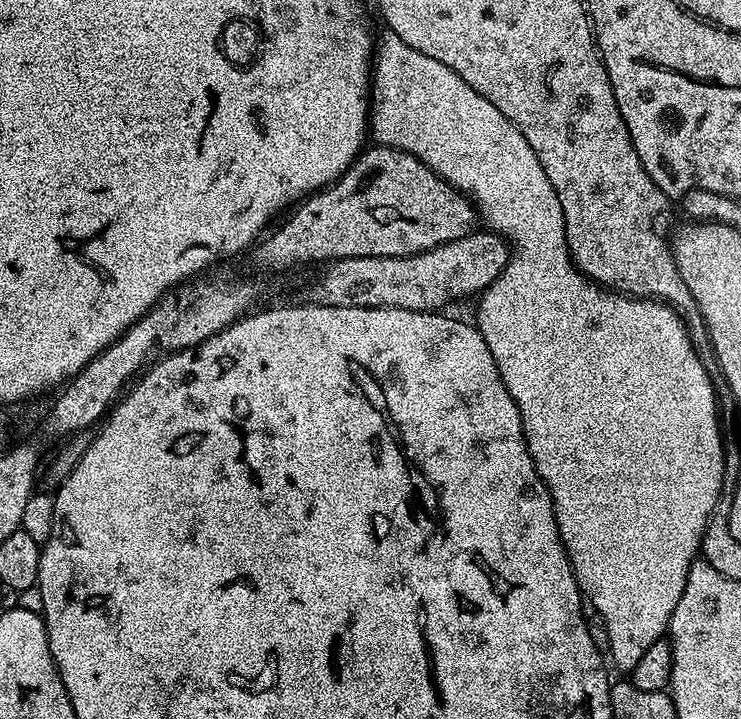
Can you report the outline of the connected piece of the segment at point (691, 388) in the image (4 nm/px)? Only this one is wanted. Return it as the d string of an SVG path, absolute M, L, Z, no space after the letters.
M385 31L383 35L381 40L379 37L378 47L374 52L370 89L371 139L376 139L373 141L377 145L414 154L414 158L430 166L434 174L463 192L478 209L479 219L483 223L485 220L488 223L485 225L497 236L505 237L512 247L504 272L498 274L496 281L485 288L479 297L481 300L476 308L474 323L482 338L486 338L486 346L490 346L490 354L494 354L494 362L498 366L504 388L510 390L510 398L514 398L520 411L530 458L536 463L538 474L550 490L552 505L556 507L558 534L568 551L583 599L591 607L593 604L597 614L604 619L613 662L624 670L631 670L638 666L646 649L654 646L654 642L667 633L674 606L678 606L678 598L682 598L682 590L686 586L686 574L692 561L697 559L700 543L704 541L704 530L708 527L712 513L717 511L719 504L716 503L724 488L724 440L720 437L720 416L716 413L716 388L712 385L712 376L700 361L700 356L692 345L692 337L688 334L688 326L675 308L651 298L637 298L605 290L577 268L566 242L562 202L558 202L558 194L554 186L550 186L550 178L546 178L546 170L542 162L538 162L538 154L530 150L530 142L526 142L522 130L518 130L518 126L514 126L514 122L510 122L510 118L506 118L506 114L502 114L502 110L498 110L494 102L486 102L486 98L482 98L482 94L474 90L474 86L466 86L466 82L462 82L462 78L454 74L450 66L442 66L438 58L426 58L422 50L406 46L406 42L398 38L398 34Z

